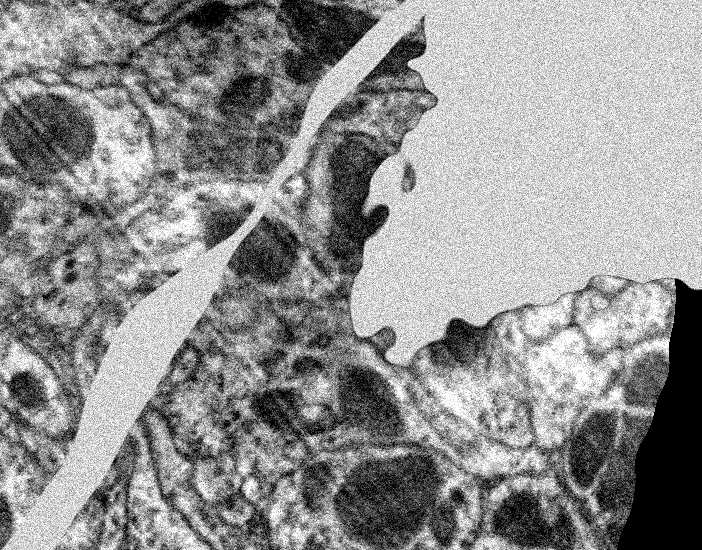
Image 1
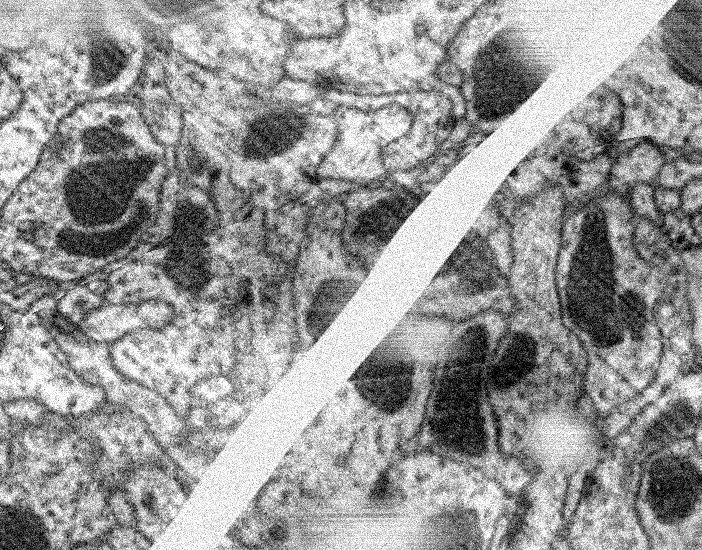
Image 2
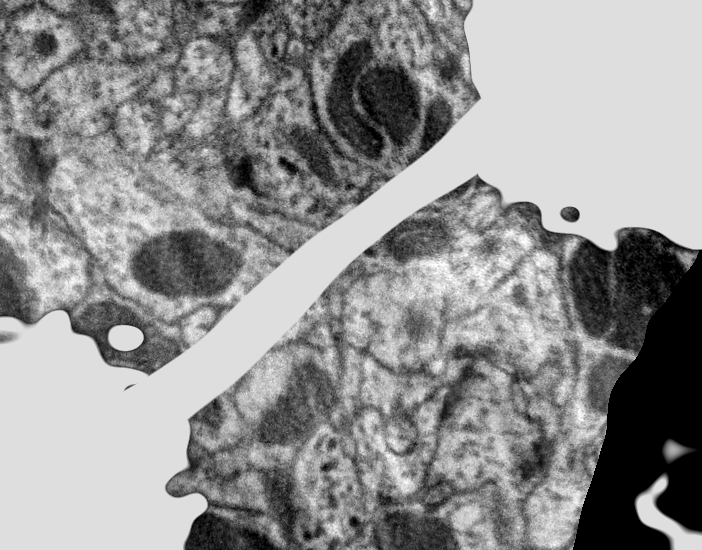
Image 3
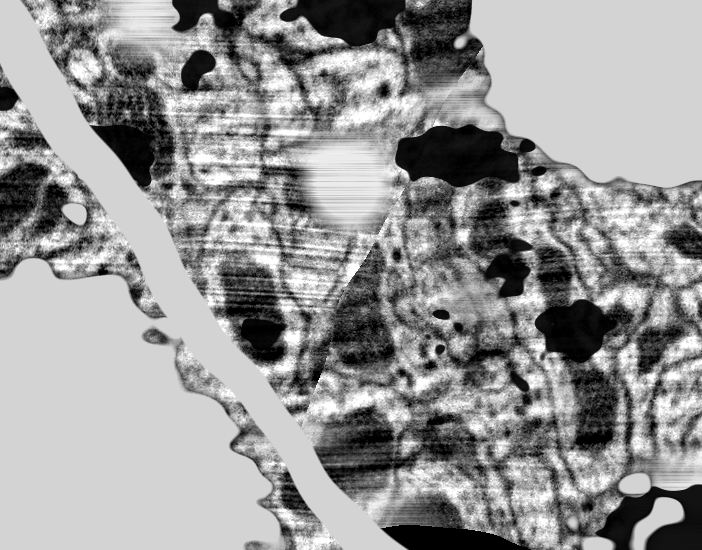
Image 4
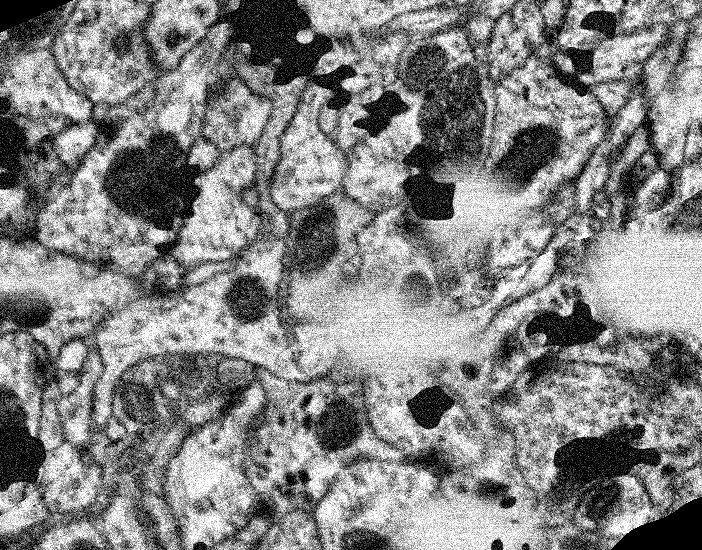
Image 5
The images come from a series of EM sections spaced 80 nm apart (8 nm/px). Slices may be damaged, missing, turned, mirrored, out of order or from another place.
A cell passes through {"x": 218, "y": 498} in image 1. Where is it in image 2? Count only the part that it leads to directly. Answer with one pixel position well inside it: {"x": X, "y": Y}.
{"x": 105, "y": 324}

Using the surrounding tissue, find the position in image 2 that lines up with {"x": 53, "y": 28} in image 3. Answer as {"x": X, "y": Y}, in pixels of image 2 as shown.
{"x": 155, "y": 521}

